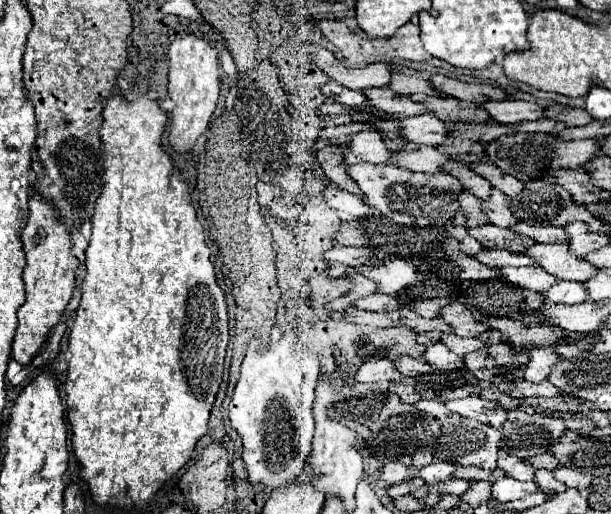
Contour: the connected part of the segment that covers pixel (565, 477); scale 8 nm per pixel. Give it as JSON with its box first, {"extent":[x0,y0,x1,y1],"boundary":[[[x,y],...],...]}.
{"extent":[554,465,592,491],"boundary":[[[560,465],[558,469],[554,469],[554,477],[562,483],[566,483],[568,487],[576,487],[580,491],[586,491],[592,485],[592,479],[588,479],[586,473],[576,471],[576,469],[568,469],[564,465]]]}

